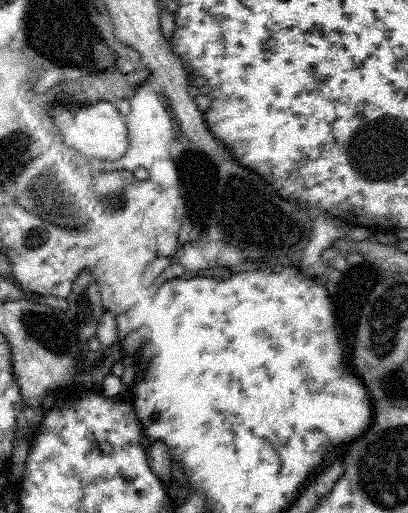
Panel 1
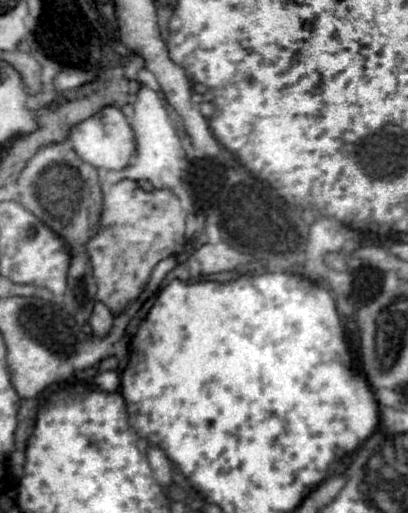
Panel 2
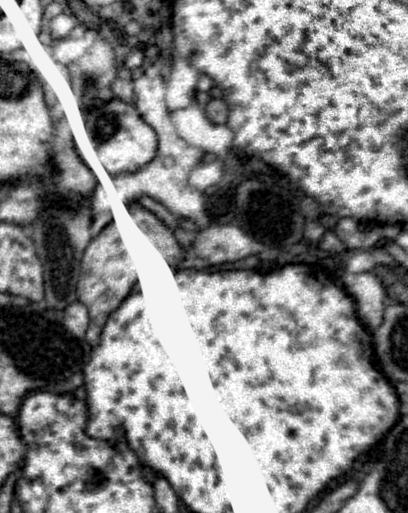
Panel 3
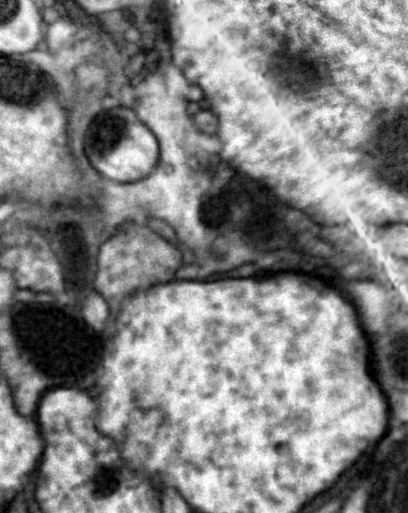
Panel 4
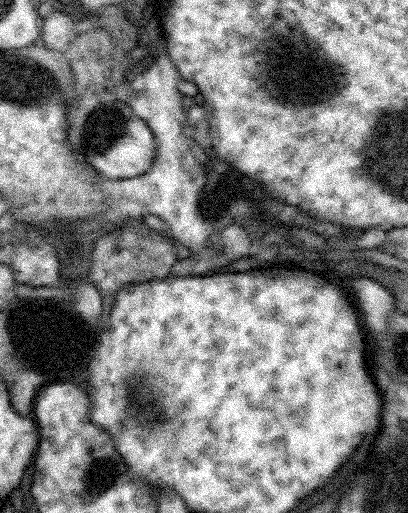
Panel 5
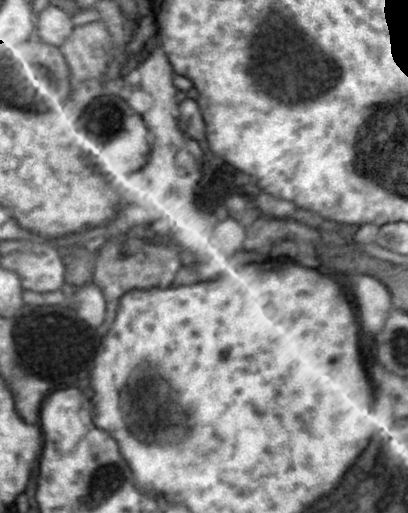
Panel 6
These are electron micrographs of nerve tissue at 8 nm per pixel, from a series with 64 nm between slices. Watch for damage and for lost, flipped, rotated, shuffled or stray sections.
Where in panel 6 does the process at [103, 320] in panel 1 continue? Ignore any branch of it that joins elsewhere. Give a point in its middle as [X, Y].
[88, 302]

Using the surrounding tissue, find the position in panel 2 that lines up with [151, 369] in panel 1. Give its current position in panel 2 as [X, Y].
[146, 364]

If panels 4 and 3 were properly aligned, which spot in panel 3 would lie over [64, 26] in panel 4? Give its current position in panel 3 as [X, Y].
[66, 18]

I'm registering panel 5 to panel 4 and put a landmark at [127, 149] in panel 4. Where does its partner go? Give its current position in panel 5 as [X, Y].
[123, 144]

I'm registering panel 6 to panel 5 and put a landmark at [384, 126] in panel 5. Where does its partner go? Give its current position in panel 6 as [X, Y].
[379, 120]

